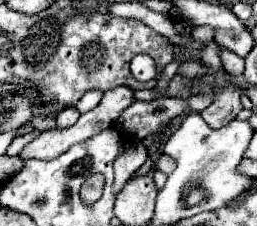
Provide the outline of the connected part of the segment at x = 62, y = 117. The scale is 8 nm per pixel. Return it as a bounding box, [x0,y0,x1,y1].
[56,108,80,128]

